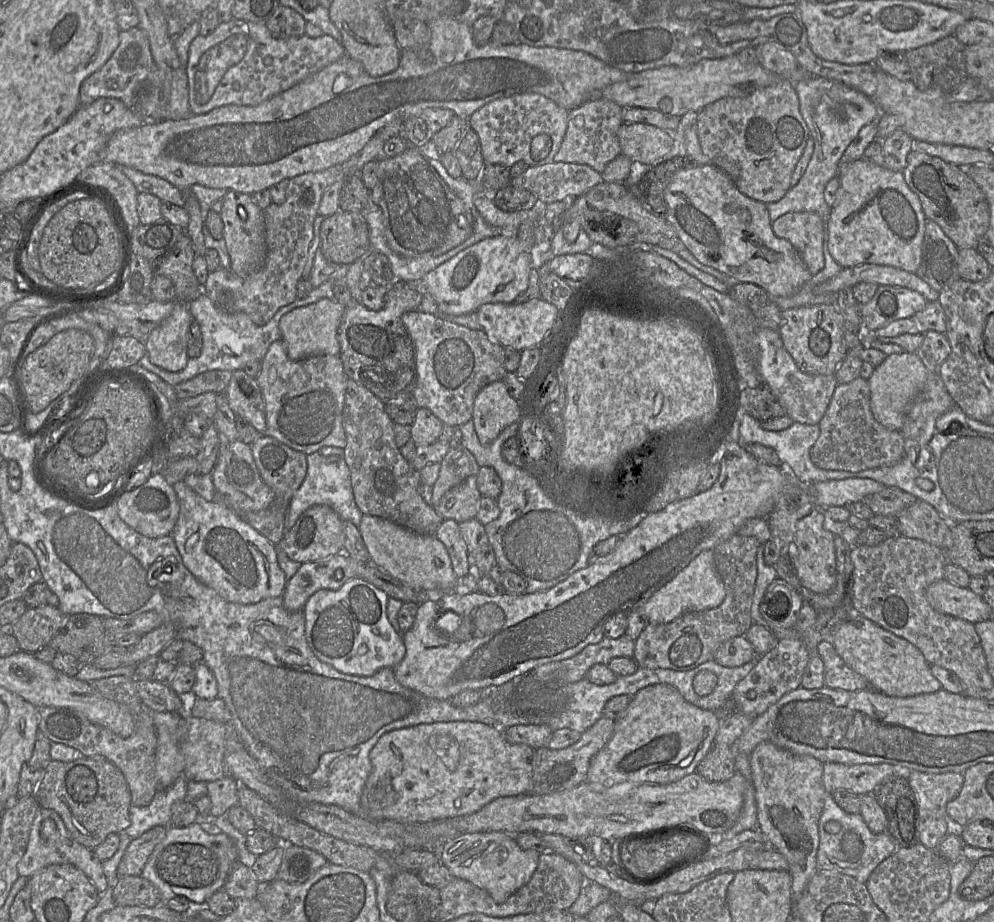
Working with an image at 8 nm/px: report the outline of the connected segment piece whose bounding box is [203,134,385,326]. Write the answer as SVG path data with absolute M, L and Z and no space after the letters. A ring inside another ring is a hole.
M377 134L349 160L318 172L305 173L290 179L283 204L271 203L264 209L266 234L266 258L263 266L248 276L241 278L231 269L218 270L208 274L203 285L203 293L215 307L227 314L245 313L258 326L267 324L277 311L297 299L297 284L302 278L310 245L313 240L314 220L322 196L327 188L338 180L360 174L367 162L379 160L383 156L385 141Z

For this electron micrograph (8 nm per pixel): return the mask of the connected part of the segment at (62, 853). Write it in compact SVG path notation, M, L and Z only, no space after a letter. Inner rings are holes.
M40 807L30 828L26 852L18 863L18 873L20 876L29 878L41 868L57 864L70 864L83 871L95 884L100 893L104 892L109 886L103 870L103 861L96 856L93 849L80 844L71 836L62 818L55 810ZM47 818L51 818L55 821L57 833L48 841L43 842L40 836L40 828L42 822Z

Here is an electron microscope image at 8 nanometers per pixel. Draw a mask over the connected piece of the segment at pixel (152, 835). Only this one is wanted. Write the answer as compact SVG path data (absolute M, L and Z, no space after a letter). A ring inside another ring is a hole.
M156 826L139 838L133 839L127 847L117 869L119 877L139 876L154 848L165 837L167 827Z

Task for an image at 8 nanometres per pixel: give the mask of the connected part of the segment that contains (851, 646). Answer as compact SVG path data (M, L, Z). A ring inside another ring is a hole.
M846 595L843 602L834 607L833 625L829 630L829 641L837 654L855 672L869 683L869 688L893 697L912 697L930 694L942 689L941 683L933 676L930 664L921 651L906 639L861 615Z

